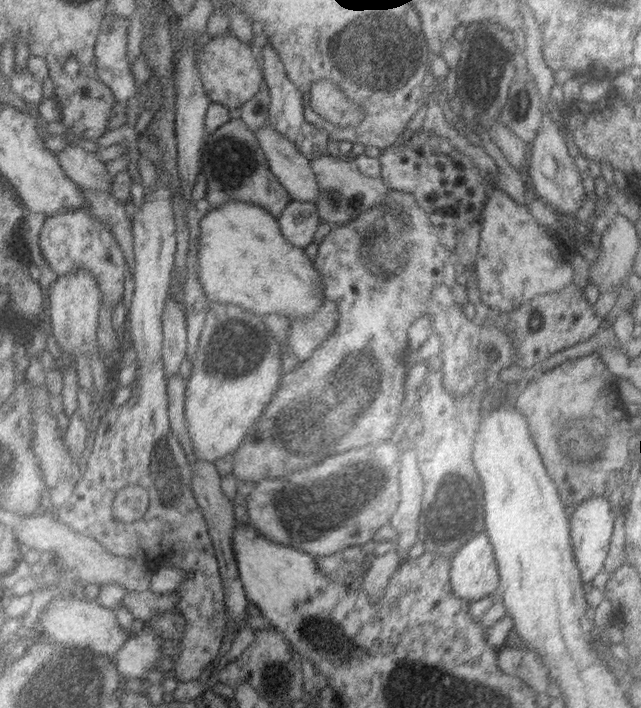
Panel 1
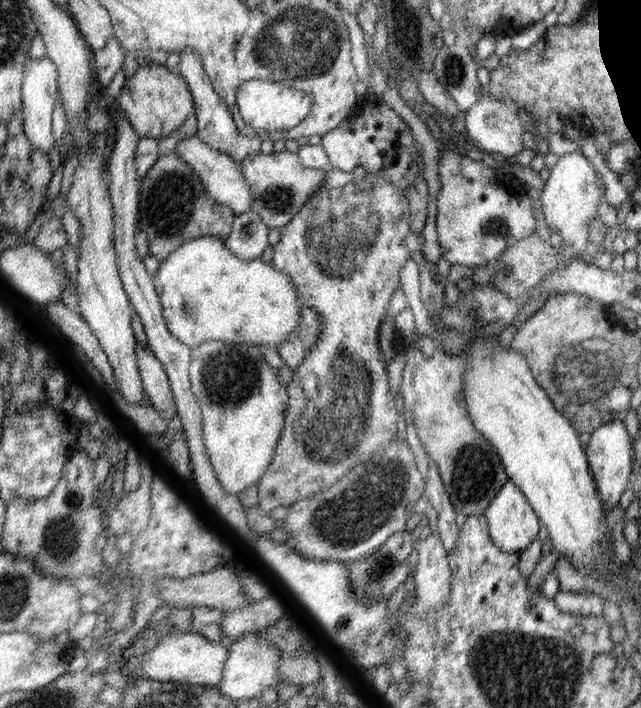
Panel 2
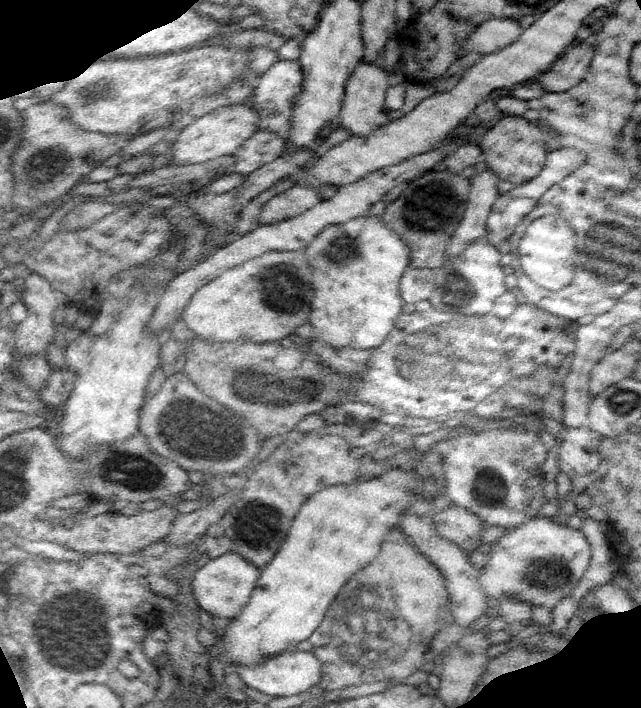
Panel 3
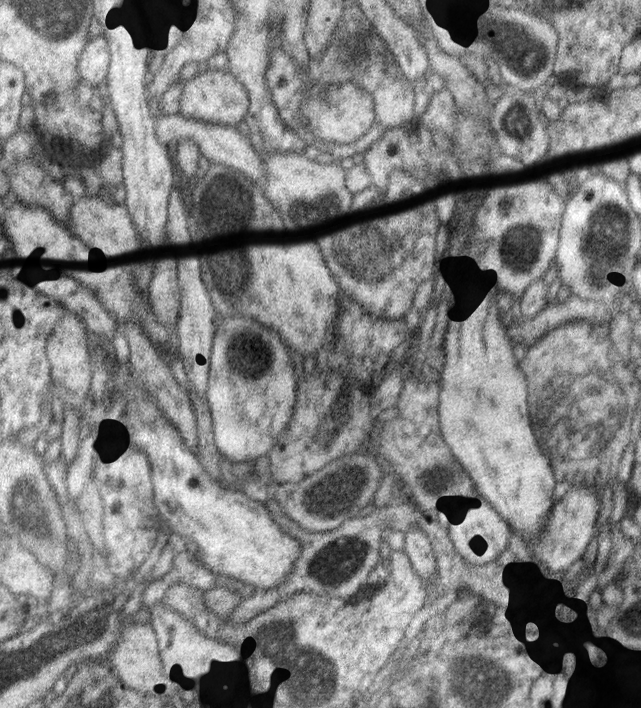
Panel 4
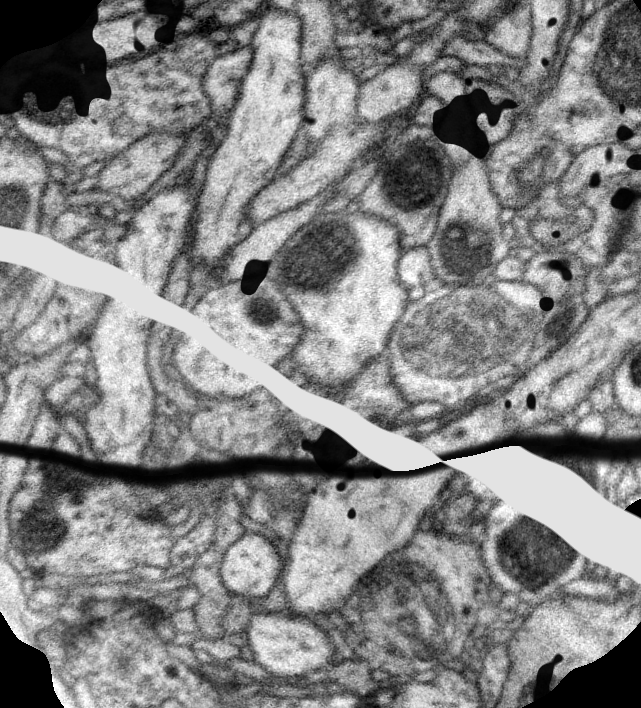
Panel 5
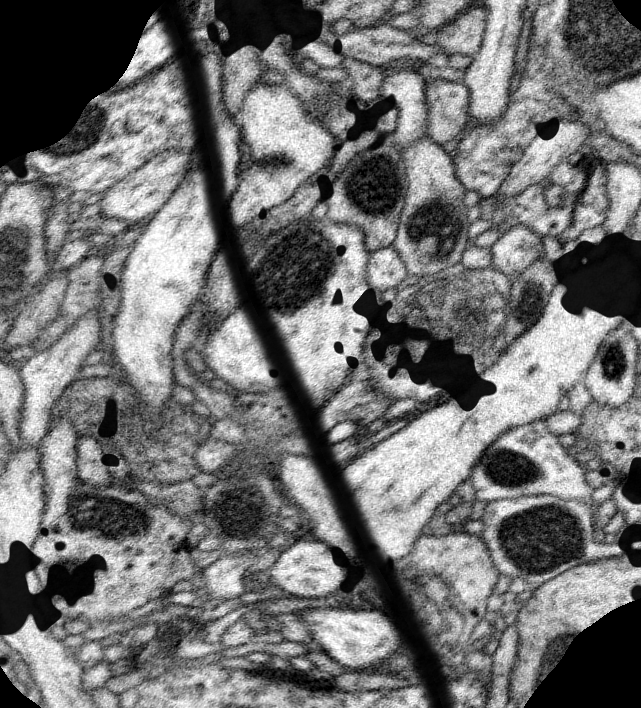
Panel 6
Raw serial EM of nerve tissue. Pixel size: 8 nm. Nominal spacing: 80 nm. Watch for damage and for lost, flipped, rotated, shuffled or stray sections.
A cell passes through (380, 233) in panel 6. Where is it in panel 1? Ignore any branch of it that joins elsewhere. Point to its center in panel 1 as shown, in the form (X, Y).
(235, 163)

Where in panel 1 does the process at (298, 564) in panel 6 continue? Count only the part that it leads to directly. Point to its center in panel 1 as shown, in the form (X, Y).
(475, 576)

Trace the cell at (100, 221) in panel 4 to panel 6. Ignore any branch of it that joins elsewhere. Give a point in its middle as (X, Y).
(287, 146)

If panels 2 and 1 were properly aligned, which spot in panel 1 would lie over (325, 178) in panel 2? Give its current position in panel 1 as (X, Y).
(377, 191)

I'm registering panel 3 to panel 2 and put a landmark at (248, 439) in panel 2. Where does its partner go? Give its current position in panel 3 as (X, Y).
(230, 314)

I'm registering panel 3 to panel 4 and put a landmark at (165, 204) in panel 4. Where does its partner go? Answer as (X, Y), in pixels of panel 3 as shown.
(406, 156)

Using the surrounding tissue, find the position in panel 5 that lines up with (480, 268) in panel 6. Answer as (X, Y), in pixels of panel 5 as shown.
(514, 278)

